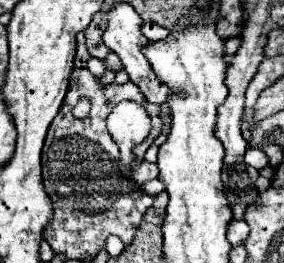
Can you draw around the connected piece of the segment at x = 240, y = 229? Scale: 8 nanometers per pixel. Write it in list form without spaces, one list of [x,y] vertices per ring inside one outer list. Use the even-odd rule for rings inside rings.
[[[230,220],[228,224],[228,240],[232,246],[244,242],[248,236],[248,224],[246,220]]]

